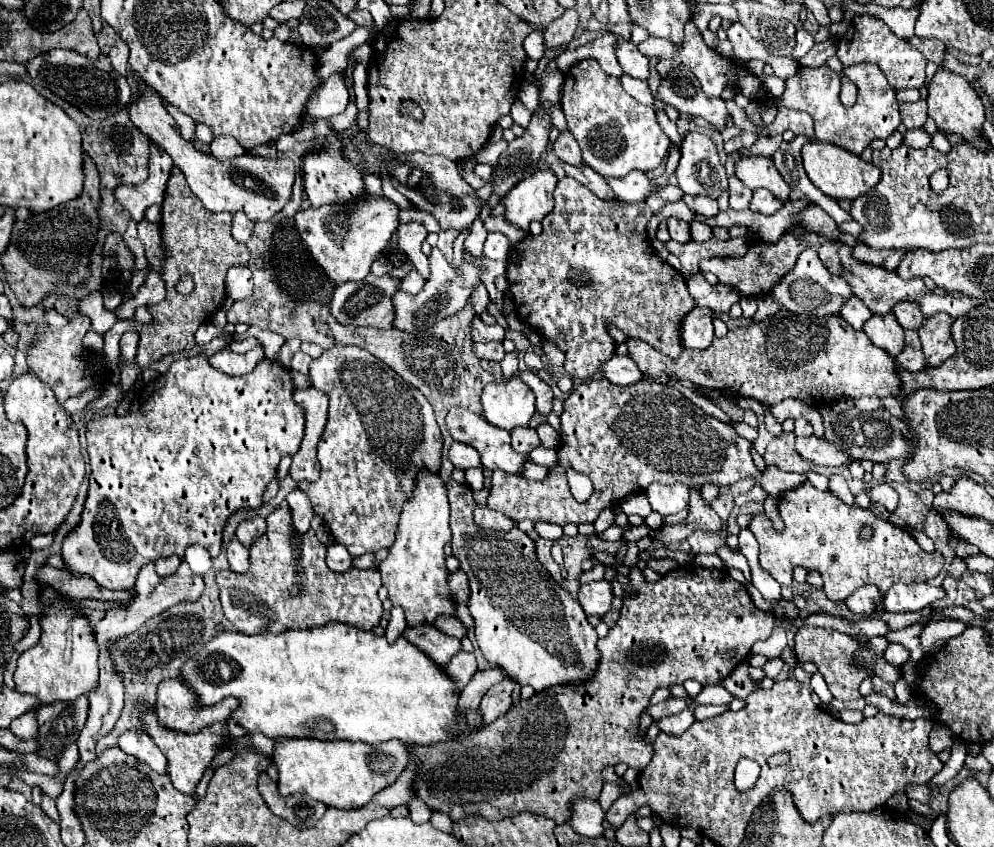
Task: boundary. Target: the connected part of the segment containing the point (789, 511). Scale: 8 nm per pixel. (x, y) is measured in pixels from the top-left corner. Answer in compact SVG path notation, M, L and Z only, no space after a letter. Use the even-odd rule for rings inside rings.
M808 480L788 490L778 506L786 524L784 530L774 530L766 514L756 514L748 528L760 546L760 566L782 586L790 586L792 570L804 566L806 570L818 570L822 574L824 592L830 600L846 600L864 584L876 584L880 592L886 592L896 582L928 582L942 570L942 554L924 552L908 530L880 520L872 510L844 504L832 492L816 490ZM862 524L872 524L874 528L874 536L866 542L858 538Z

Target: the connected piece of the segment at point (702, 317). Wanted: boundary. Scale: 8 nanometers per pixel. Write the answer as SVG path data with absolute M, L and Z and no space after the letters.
M694 308L686 318L682 318L682 346L684 348L708 348L714 340L714 326L712 326L712 310Z

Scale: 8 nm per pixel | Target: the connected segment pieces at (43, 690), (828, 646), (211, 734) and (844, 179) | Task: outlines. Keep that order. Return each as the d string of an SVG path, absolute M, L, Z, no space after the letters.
M52 588L40 590L40 602L50 606L40 620L42 636L36 646L20 654L14 672L16 690L38 698L40 706L54 702L74 702L78 696L94 692L98 686L98 644L88 620L70 608Z
M802 626L794 636L794 650L800 662L814 662L818 666L818 670L822 672L832 696L840 698L842 702L848 700L856 700L860 698L858 686L866 676L872 676L870 672L858 668L854 656L858 650L858 644L850 638L850 636L838 632L837 630L826 629L818 626Z
M150 710L148 714L142 716L144 720L144 730L152 736L152 740L160 746L162 754L168 760L168 776L172 778L172 784L176 790L194 796L196 794L196 786L206 770L206 766L214 760L216 754L220 754L226 744L228 744L228 724L226 722L214 722L212 726L208 726L206 730L198 732L198 734L178 734L174 730L166 730L158 724L158 718L154 716L154 712Z
M818 140L806 142L802 148L802 160L812 184L818 186L826 196L832 196L836 200L842 200L842 198L854 200L866 194L880 180L880 170L872 162L866 162L860 156L846 152L834 144L826 144Z

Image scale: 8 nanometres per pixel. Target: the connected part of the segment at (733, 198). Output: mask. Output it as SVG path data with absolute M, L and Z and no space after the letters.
M730 178L730 208L732 210L746 210L752 198L752 190L746 190L746 186L738 178Z

